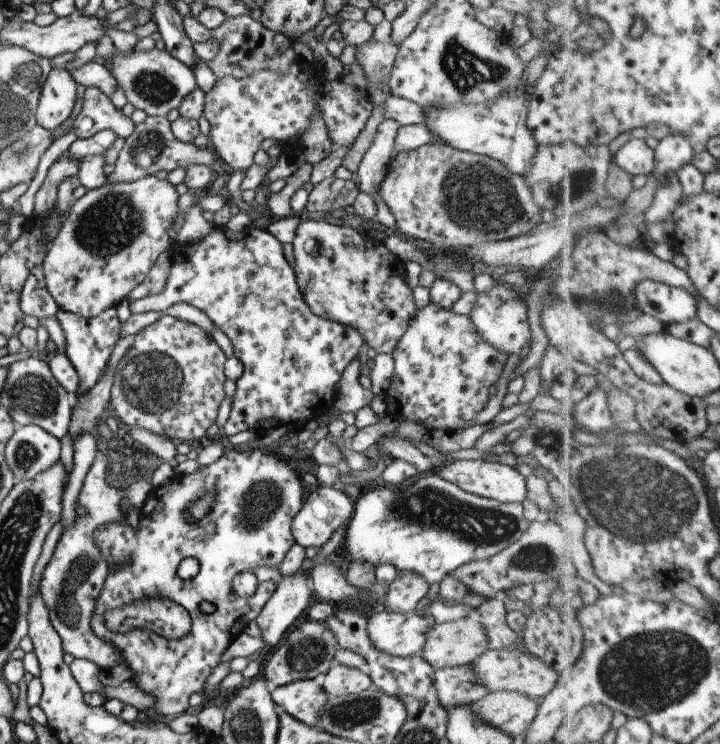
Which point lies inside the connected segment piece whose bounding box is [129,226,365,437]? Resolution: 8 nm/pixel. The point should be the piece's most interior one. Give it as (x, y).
(292, 359)

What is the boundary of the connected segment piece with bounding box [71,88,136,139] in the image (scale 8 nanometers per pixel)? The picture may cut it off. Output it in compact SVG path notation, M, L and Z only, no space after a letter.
M87 88L84 94L82 111L76 117L71 130L77 138L86 139L101 130L112 130L118 137L128 138L135 129L131 117L126 116L108 96L98 88Z

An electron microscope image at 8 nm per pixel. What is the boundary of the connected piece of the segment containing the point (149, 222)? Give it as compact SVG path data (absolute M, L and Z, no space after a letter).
M152 175L117 185L106 182L74 200L42 264L46 288L59 308L95 317L127 298L144 281L158 256L170 249L173 241L168 231L181 218L178 197L176 186Z

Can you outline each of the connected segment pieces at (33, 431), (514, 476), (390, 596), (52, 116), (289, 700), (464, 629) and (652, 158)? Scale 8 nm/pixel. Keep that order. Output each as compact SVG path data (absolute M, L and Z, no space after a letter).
M35 424L16 427L5 446L5 459L17 481L30 480L61 458L61 440Z
M476 458L476 460L456 460L437 469L436 474L440 478L456 484L464 492L478 495L482 498L494 499L502 503L521 503L527 498L526 478L518 470L508 465Z
M402 571L387 589L382 608L388 612L410 612L428 594L428 580L415 571Z
M52 67L39 96L37 124L51 131L58 128L72 112L77 86L66 68Z
M304 679L275 688L272 700L298 722L315 727L329 695L315 679Z
M465 614L459 619L432 625L428 632L428 640L420 654L437 671L438 669L471 664L487 649L488 632L486 632L486 628L482 626L482 622L476 622Z
M632 139L617 152L617 163L633 176L652 176L656 170L656 152L645 139Z

